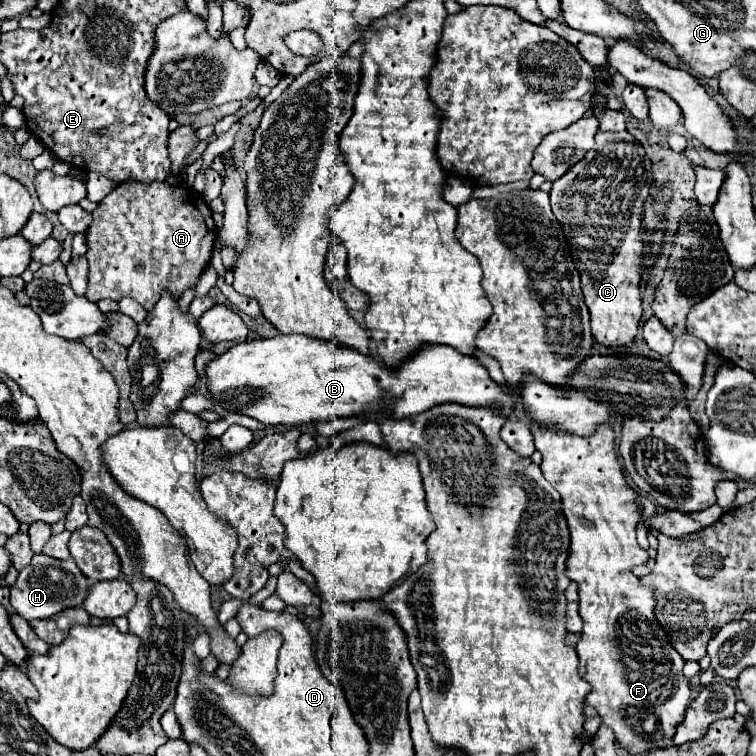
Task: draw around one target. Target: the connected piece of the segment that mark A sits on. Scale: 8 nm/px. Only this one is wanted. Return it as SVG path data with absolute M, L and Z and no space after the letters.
M127 180L123 184L119 184L109 196L105 196L99 206L95 208L93 212L93 222L87 230L87 254L85 258L89 260L89 288L87 288L87 300L91 302L99 302L101 298L111 298L111 300L121 300L123 296L131 296L133 300L137 300L145 310L151 310L155 306L155 302L159 300L161 292L163 290L169 290L171 294L177 294L181 296L185 288L191 288L197 284L199 276L203 274L203 270L209 266L209 260L211 260L211 252L213 252L213 244L217 240L217 228L215 228L215 222L213 222L213 214L207 206L207 202L203 200L203 196L199 192L195 192L191 186L183 184L181 180L169 184L169 182L151 182L151 184L143 184L139 180Z

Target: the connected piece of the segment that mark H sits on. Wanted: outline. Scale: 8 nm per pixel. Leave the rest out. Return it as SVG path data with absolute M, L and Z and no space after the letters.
M37 554L33 556L31 564L19 572L15 584L11 586L9 600L21 618L35 620L35 618L51 618L53 614L71 606L81 606L87 592L89 592L89 580L77 568L73 558L55 560L51 556Z

